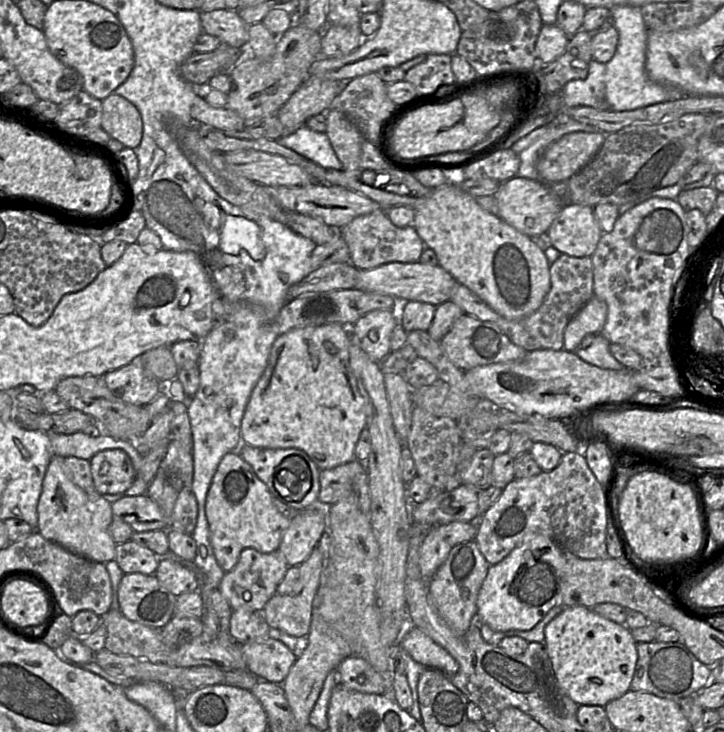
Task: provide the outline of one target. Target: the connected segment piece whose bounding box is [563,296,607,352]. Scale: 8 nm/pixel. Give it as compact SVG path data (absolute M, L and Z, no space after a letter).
M593 296L571 318L564 330L563 349L575 352L589 333L599 334L607 317L607 304Z

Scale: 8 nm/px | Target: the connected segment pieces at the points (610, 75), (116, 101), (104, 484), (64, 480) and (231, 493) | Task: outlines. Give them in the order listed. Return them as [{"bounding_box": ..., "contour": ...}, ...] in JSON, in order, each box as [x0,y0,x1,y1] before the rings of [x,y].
[{"bounding_box":[606,5,686,112],"contour":[[[616,5],[611,8],[611,15],[619,41],[614,56],[606,63],[607,108],[616,112],[631,111],[686,95],[676,87],[657,83],[649,78],[645,69],[648,29],[642,17],[641,7]]]},{"bounding_box":[101,93,142,149],"contour":[[[114,93],[102,100],[101,128],[130,149],[135,149],[142,139],[139,111],[127,99]]]},{"bounding_box":[90,449,135,495],"contour":[[[107,449],[90,460],[94,487],[100,495],[115,495],[135,482],[135,470],[128,454],[121,449]]]},{"bounding_box":[38,456,116,564],"contour":[[[53,456],[43,480],[38,501],[38,531],[45,539],[54,542],[69,552],[106,564],[116,557],[116,543],[109,533],[114,518],[111,504],[104,498],[92,500],[80,487],[75,485],[64,472],[64,458]]]},{"bounding_box":[205,451,291,572],"contour":[[[239,451],[229,452],[222,458],[207,493],[205,513],[214,556],[225,572],[235,567],[246,548],[260,553],[278,550],[291,520],[277,510],[273,498],[274,495],[243,460]]]}]

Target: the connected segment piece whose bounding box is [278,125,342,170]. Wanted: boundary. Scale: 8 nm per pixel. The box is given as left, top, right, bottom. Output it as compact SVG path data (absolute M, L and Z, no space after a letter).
M303 125L295 132L279 138L278 142L324 168L342 170L342 163L326 133L313 131Z

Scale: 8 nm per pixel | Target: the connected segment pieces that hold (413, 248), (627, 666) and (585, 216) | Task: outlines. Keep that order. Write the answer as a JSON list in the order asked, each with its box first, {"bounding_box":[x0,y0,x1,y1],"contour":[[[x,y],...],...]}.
[{"bounding_box":[337,208,426,270],"contour":[[[383,208],[358,216],[337,230],[348,245],[350,262],[359,270],[373,269],[391,262],[418,262],[426,247],[413,225],[404,228],[395,226]]]},{"bounding_box":[544,606,638,707],"contour":[[[569,606],[547,623],[544,643],[559,686],[578,705],[604,707],[630,690],[638,653],[637,642],[625,624],[613,622],[585,606]]]},{"bounding_box":[546,203,603,257],"contour":[[[565,203],[546,232],[551,246],[572,257],[591,257],[603,234],[593,207]]]}]

